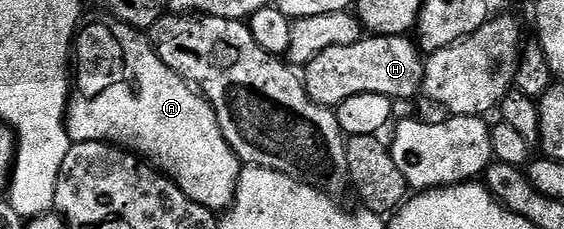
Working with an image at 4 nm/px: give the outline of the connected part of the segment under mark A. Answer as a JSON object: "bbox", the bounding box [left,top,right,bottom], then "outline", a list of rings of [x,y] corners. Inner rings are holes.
{"bbox":[67,17,241,213],"outline":[[[114,17],[106,18],[101,20],[100,23],[89,24],[87,28],[84,26],[76,34],[73,44],[73,55],[75,58],[73,63],[73,98],[67,104],[67,132],[71,142],[110,143],[123,148],[125,151],[130,151],[138,155],[140,159],[150,163],[152,167],[162,171],[167,178],[172,179],[190,199],[197,201],[197,205],[201,205],[205,209],[216,213],[226,212],[233,200],[235,200],[235,194],[239,185],[241,160],[235,156],[235,150],[231,148],[229,141],[225,141],[215,110],[211,108],[211,104],[203,98],[202,94],[192,84],[180,77],[173,69],[169,69],[169,65],[165,65],[165,61],[161,61],[161,57],[155,52],[154,47],[151,46],[150,38],[142,30],[135,30]]]}

